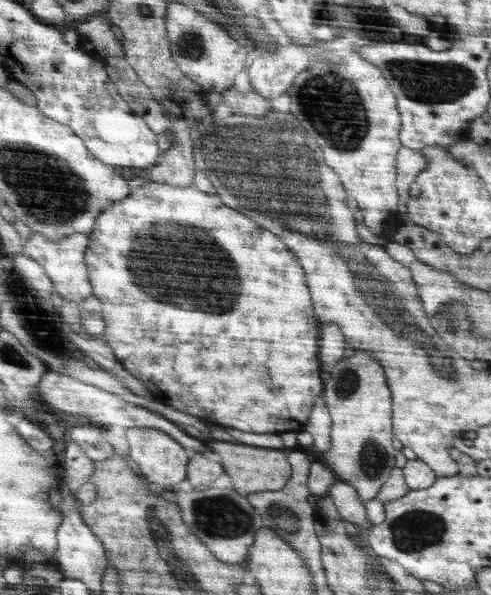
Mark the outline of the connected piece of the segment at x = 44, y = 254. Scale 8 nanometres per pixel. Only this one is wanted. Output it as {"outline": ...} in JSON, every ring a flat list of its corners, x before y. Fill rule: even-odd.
{"outline":[[35,232,25,244,26,255,37,259,46,273,50,273,49,279,53,281,54,291,64,299,64,301,76,302,80,305,88,297,93,295,92,284,89,281,89,269,86,267,85,254,89,247,91,237,86,234,72,234,64,239,54,240,48,239,45,235]]}

